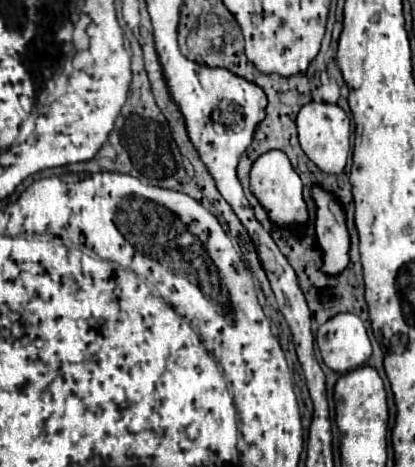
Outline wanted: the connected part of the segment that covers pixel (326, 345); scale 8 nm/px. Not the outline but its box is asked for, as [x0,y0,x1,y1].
[316,313,372,371]

